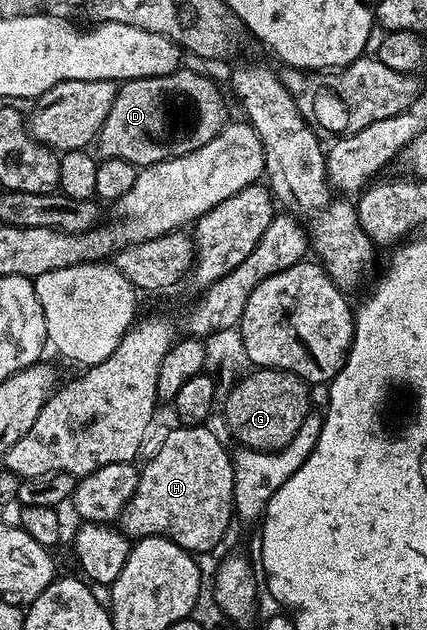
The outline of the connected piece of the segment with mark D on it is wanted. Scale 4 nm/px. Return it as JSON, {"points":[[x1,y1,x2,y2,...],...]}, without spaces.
{"points":[[182,66,171,74,124,81,117,89,117,97,115,102,111,102,111,111,103,126,97,131,95,148,106,160,123,158,123,162,131,162,140,170,167,158,191,154,191,150,199,150,199,146,207,146,207,142,211,142,226,123,225,96,217,89,216,82,192,72,188,66]]}

